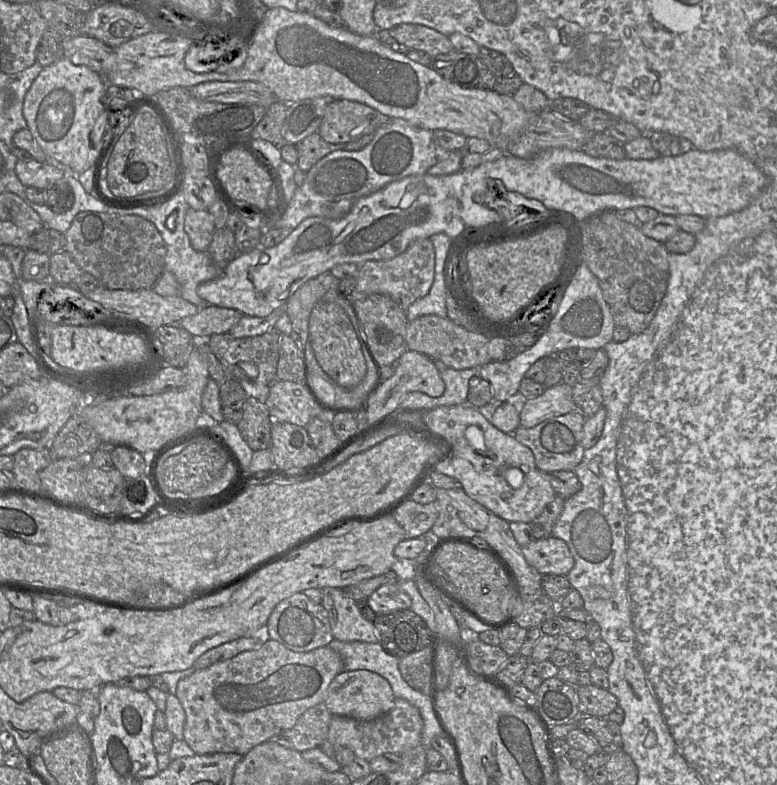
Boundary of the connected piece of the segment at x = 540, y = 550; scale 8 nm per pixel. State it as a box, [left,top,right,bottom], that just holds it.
[521,536,574,576]

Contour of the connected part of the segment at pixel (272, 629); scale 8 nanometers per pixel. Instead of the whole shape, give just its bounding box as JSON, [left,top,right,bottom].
[266,592,334,652]

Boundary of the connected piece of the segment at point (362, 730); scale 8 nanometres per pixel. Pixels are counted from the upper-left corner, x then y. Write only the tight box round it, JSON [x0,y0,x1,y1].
[328,698,423,762]

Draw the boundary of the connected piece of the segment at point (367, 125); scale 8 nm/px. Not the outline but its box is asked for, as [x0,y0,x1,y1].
[318,99,388,144]

